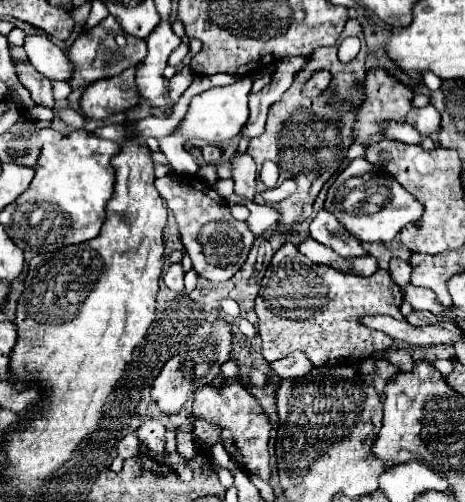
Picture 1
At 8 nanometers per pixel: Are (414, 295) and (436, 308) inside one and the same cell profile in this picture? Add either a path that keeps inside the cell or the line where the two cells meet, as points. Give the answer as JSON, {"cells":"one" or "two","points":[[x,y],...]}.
{"cells":"one","points":[[424,300]]}

